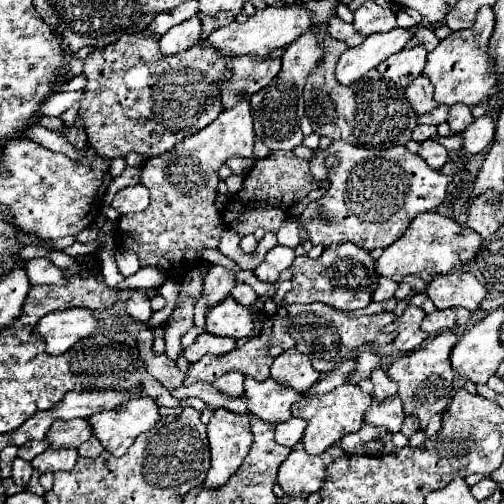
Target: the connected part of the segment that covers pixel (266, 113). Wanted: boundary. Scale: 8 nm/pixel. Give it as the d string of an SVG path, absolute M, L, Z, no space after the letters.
M310 28L296 42L292 42L282 56L282 70L278 76L266 84L260 92L250 98L252 118L254 118L254 136L262 140L270 150L294 150L302 144L304 134L300 130L300 118L304 114L302 90L308 74L316 68L320 56L324 56L324 48L316 42L316 32Z

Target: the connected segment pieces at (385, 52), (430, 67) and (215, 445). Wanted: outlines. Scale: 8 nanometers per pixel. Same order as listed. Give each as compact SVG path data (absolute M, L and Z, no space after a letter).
M394 28L386 34L372 34L356 48L348 48L336 66L336 78L340 84L352 84L360 80L368 70L376 68L388 56L404 50L406 42L414 36L408 28Z
M484 6L478 10L472 28L452 32L428 54L424 76L430 78L434 86L434 98L438 104L478 106L486 102L486 98L492 94L492 88L496 88L498 84L498 76L494 72L494 64L488 52L488 40L492 36L492 30L494 30L494 12L490 6Z
M218 408L214 416L208 422L208 446L212 454L212 466L208 470L208 476L204 480L204 486L210 490L216 490L228 482L228 478L238 470L244 456L248 454L252 444L252 432L250 432L250 416L248 414L234 414L226 408Z

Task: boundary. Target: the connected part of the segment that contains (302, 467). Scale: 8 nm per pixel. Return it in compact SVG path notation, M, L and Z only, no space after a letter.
M298 442L278 470L278 484L282 486L286 496L294 498L304 498L312 492L318 492L326 478L328 464L340 458L340 454L344 454L340 446L332 446L318 456L310 456L304 450L302 442Z

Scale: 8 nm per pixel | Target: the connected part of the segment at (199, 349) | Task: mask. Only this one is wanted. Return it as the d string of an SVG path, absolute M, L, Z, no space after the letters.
M200 334L194 344L190 344L184 352L184 358L194 364L198 362L202 356L210 354L210 356L222 356L222 354L228 354L236 348L236 340L234 338L222 338L222 336L214 336L214 334Z

